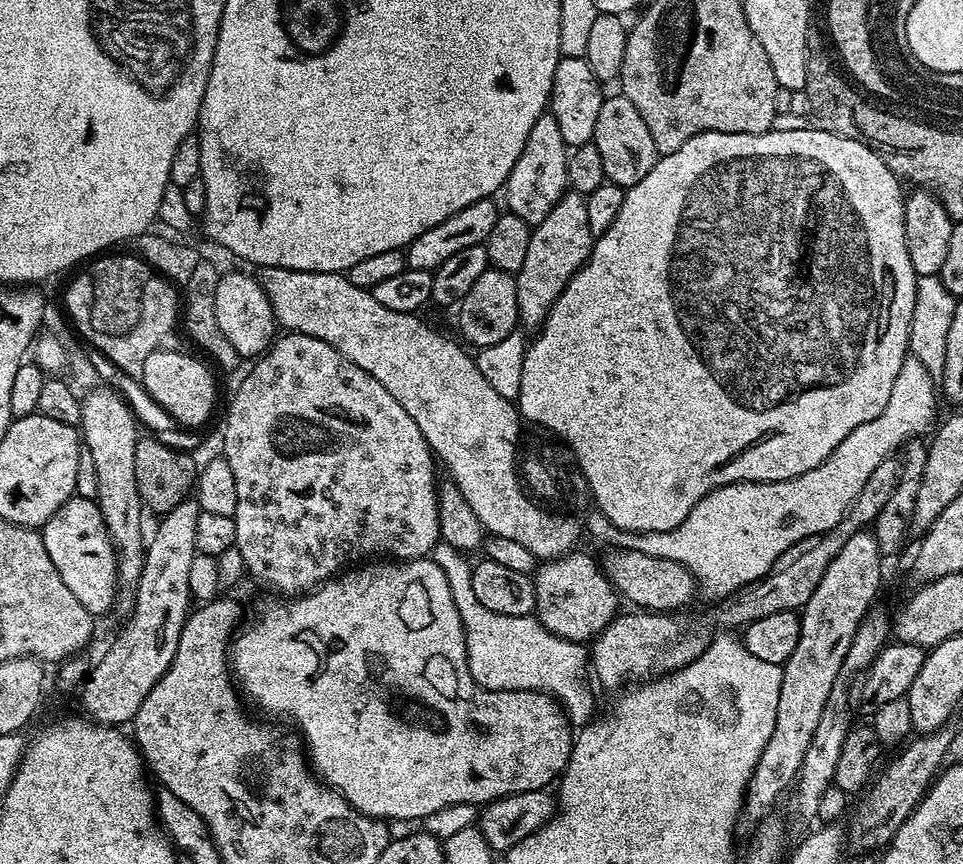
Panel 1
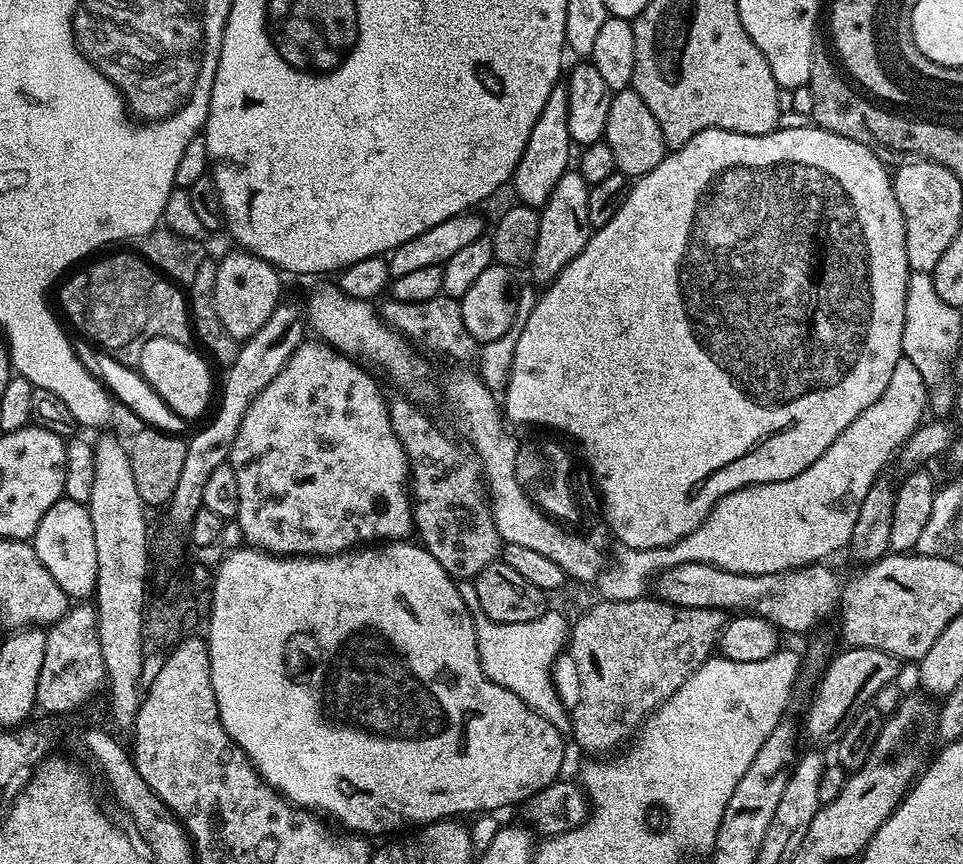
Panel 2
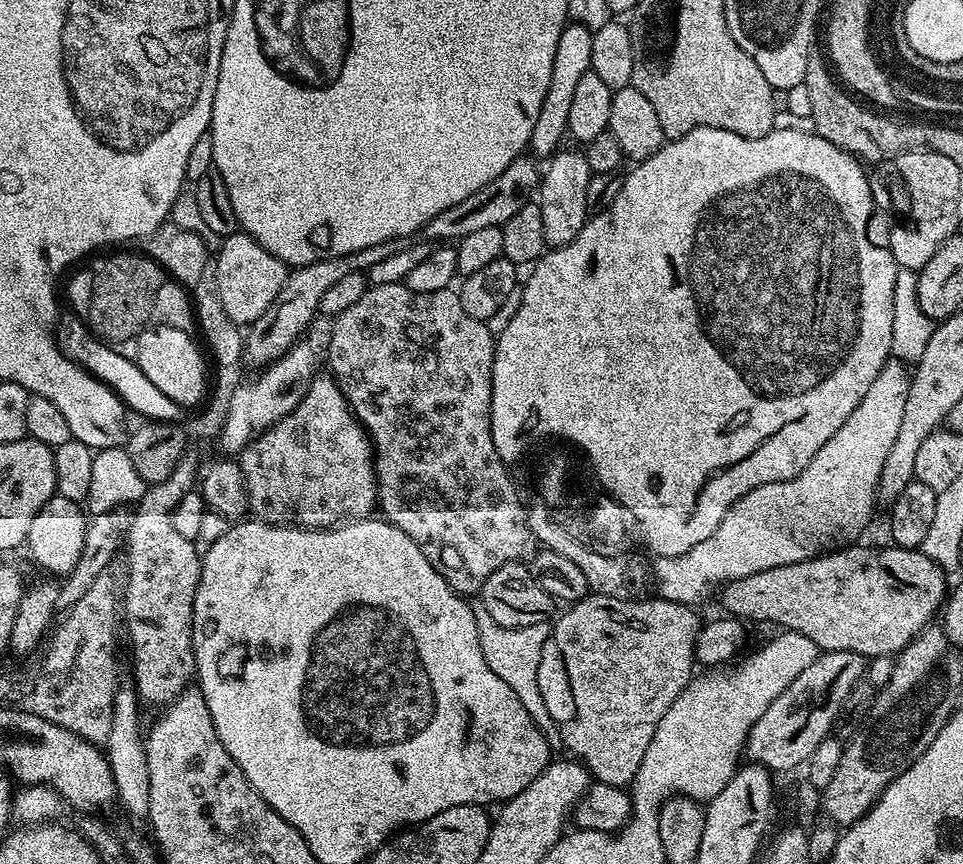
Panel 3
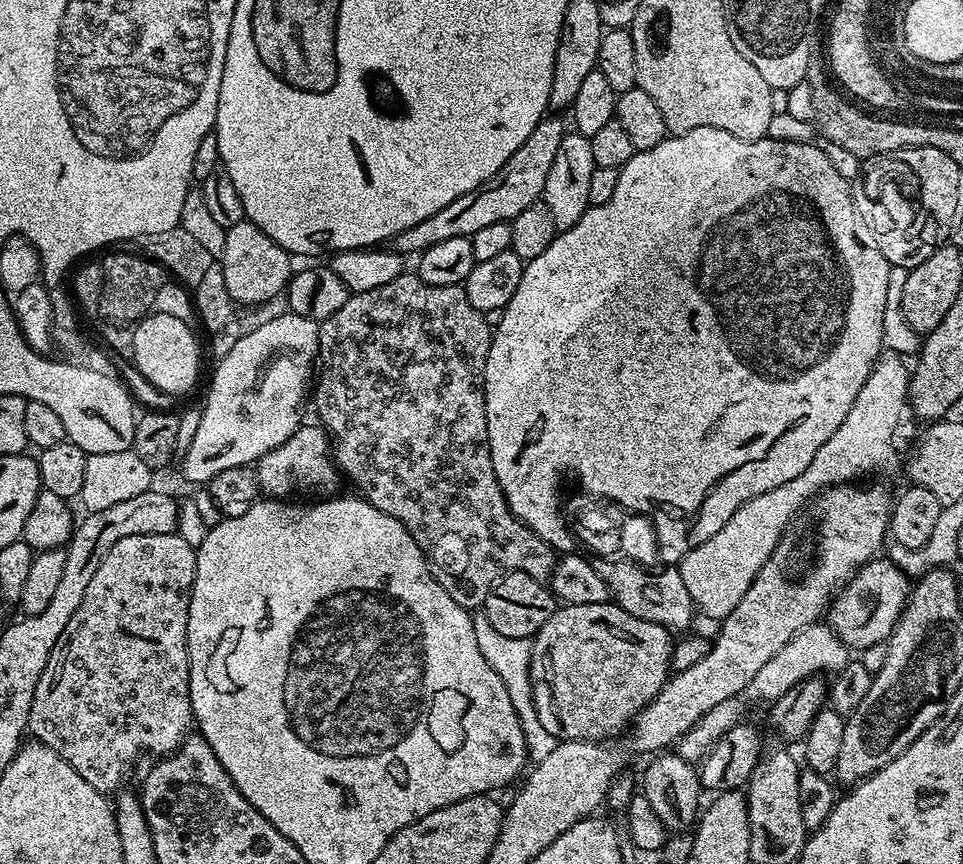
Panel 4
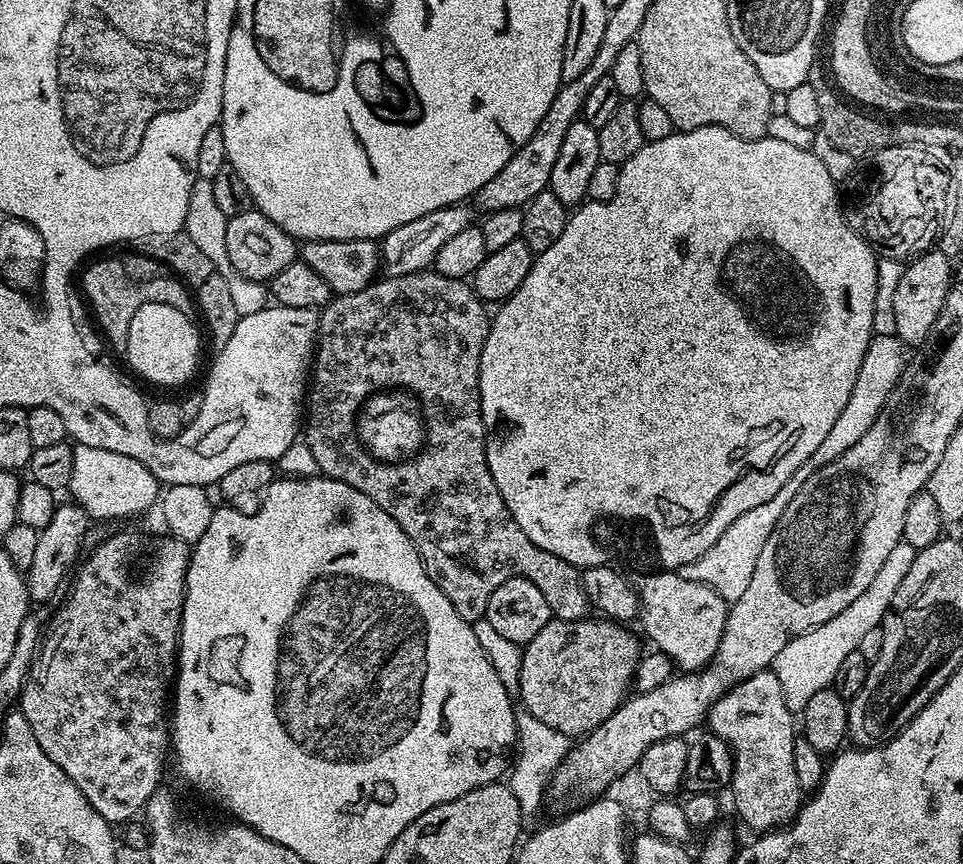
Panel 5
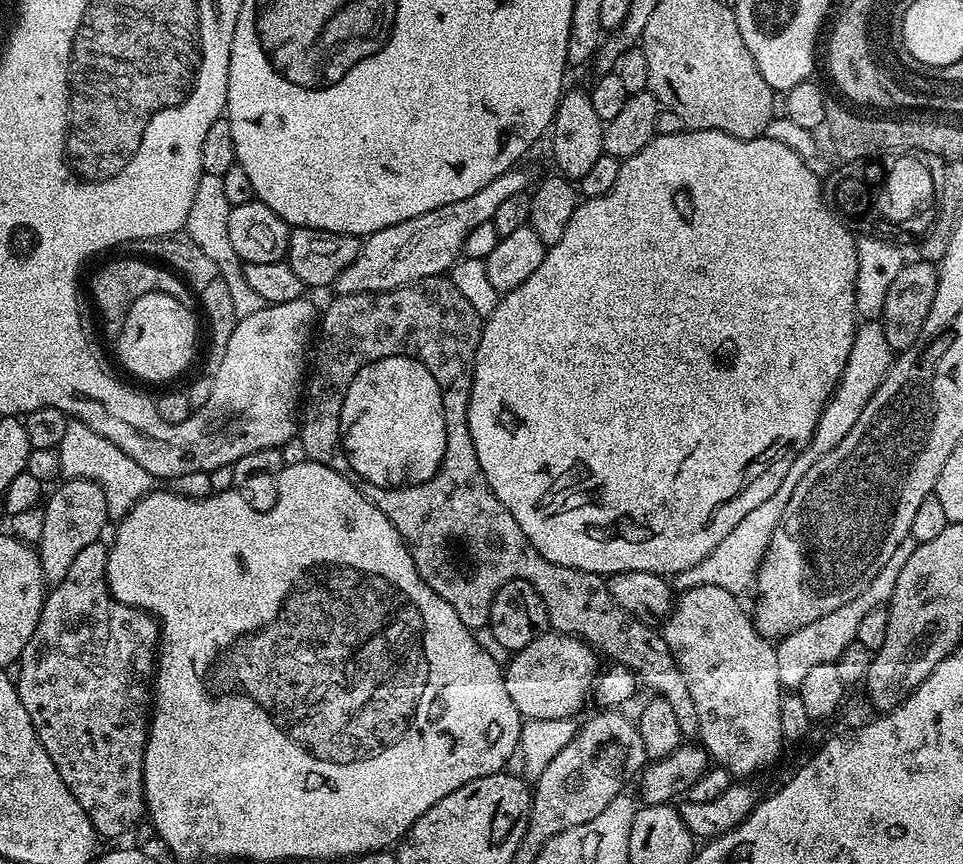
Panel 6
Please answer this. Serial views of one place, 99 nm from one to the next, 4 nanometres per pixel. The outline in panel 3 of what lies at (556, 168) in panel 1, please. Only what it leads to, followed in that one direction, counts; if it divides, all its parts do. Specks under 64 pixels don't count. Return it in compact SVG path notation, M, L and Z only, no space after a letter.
M569 22L564 25L558 38L558 50L554 50L554 70L550 74L550 86L546 90L546 98L542 98L542 110L538 110L538 122L534 122L530 148L537 157L551 157L561 147L560 139L565 139L574 89L582 79L582 74L592 70L590 62L590 49L594 46L592 34L593 29L587 28L585 24Z

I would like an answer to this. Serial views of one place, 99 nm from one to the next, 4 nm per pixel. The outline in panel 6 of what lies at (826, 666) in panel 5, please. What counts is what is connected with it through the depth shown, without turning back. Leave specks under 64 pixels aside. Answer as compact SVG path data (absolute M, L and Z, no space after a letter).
M893 562L882 566L882 570L878 570L878 578L874 578L874 582L870 582L870 586L866 586L866 590L862 590L854 602L846 602L846 606L838 606L838 610L830 614L822 614L818 622L810 622L810 626L802 626L795 634L783 637L776 644L781 685L788 690L799 689L800 683L814 666L835 664L838 654L842 654L846 646L856 643L858 625L862 618L870 614L870 610L887 605L891 600L898 574L902 574L902 563Z

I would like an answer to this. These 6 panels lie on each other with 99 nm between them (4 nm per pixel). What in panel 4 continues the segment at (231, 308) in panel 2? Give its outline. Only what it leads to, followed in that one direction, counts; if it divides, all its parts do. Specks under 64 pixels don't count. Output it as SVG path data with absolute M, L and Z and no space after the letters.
M249 220L238 222L238 226L226 229L226 246L222 246L222 254L218 258L222 266L222 278L226 278L226 290L230 290L230 298L237 305L264 304L276 295L283 293L288 280L294 271L293 257L274 238L262 234L258 226Z

